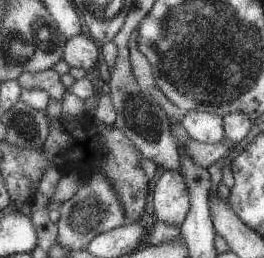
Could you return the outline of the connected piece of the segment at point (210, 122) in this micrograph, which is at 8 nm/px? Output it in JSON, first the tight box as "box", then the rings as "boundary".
{"box":[180,111,226,144],"boundary":[[[188,111],[180,123],[189,137],[201,143],[214,144],[226,139],[224,118],[200,111]]]}

